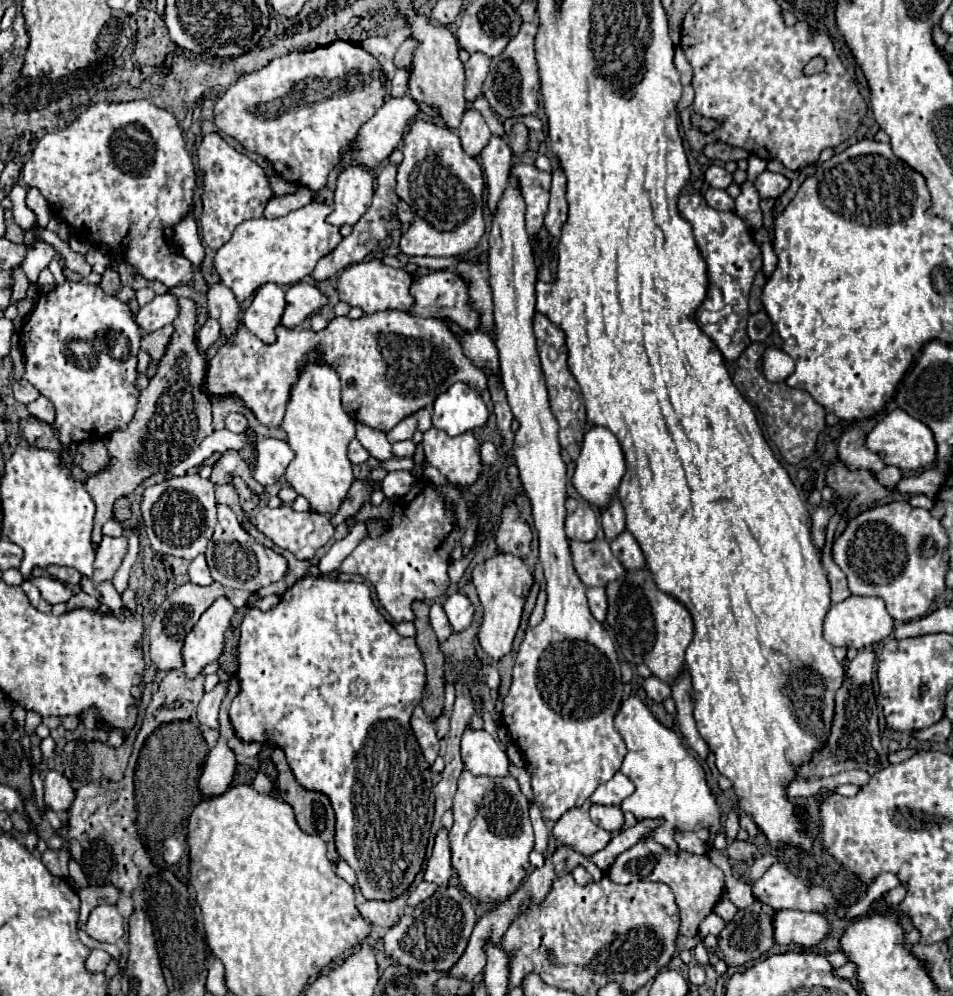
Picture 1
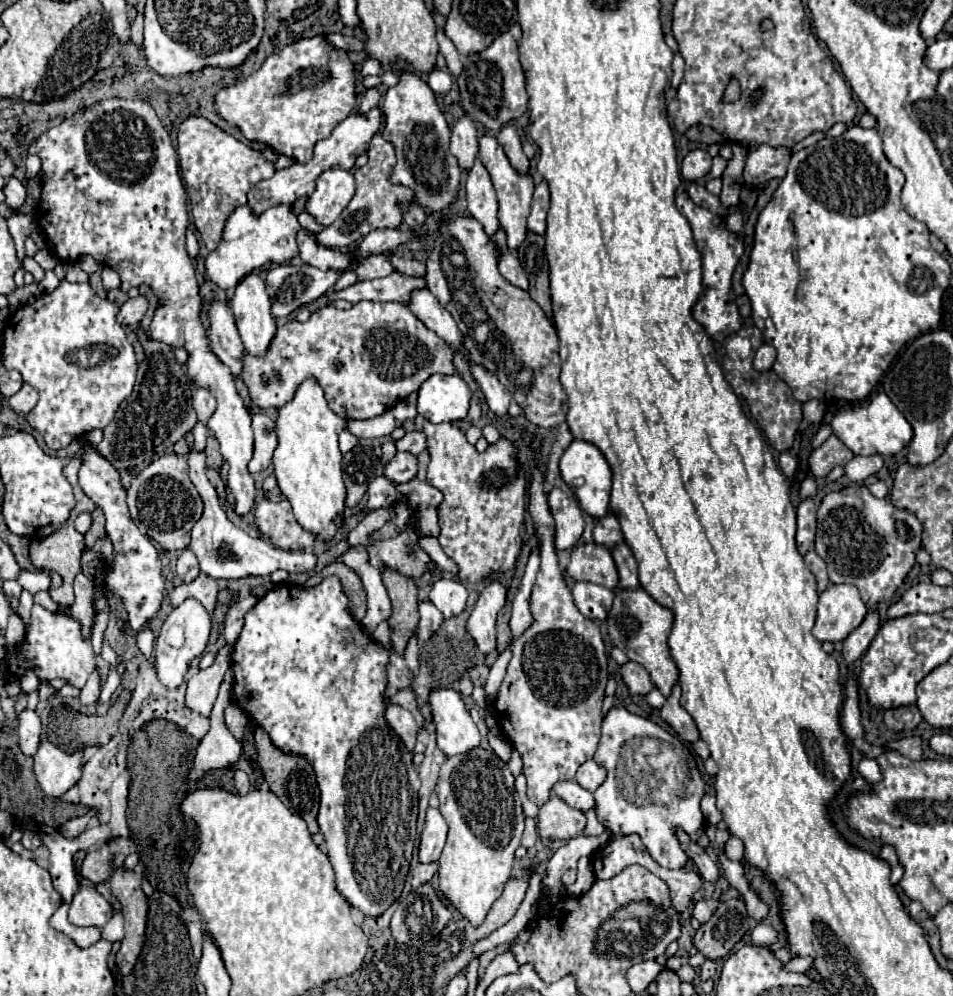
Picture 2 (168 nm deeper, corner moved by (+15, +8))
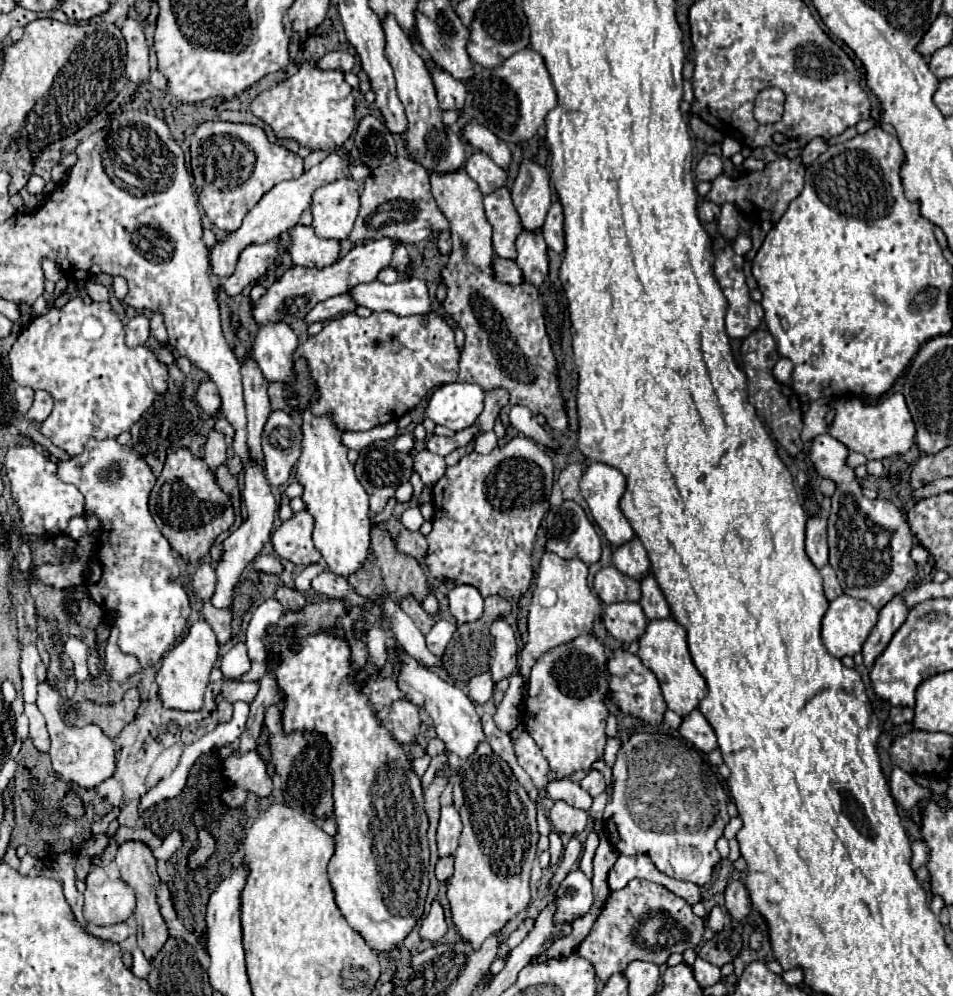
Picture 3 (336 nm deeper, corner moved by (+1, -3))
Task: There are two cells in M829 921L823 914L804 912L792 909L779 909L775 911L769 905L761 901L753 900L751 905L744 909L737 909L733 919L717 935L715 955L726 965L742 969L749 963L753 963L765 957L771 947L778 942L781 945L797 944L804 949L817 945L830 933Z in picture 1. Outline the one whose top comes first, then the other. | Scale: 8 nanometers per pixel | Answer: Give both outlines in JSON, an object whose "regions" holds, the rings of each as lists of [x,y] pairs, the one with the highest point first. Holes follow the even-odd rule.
{"regions":[[[[753,900],[751,905],[744,909],[737,909],[733,919],[726,924],[720,935],[717,935],[718,944],[714,949],[715,955],[729,967],[739,969],[761,960],[775,944],[772,919],[774,913],[775,909],[758,900]]],[[[779,909],[772,919],[774,940],[784,946],[794,943],[807,949],[830,933],[829,921],[820,913]]]]}

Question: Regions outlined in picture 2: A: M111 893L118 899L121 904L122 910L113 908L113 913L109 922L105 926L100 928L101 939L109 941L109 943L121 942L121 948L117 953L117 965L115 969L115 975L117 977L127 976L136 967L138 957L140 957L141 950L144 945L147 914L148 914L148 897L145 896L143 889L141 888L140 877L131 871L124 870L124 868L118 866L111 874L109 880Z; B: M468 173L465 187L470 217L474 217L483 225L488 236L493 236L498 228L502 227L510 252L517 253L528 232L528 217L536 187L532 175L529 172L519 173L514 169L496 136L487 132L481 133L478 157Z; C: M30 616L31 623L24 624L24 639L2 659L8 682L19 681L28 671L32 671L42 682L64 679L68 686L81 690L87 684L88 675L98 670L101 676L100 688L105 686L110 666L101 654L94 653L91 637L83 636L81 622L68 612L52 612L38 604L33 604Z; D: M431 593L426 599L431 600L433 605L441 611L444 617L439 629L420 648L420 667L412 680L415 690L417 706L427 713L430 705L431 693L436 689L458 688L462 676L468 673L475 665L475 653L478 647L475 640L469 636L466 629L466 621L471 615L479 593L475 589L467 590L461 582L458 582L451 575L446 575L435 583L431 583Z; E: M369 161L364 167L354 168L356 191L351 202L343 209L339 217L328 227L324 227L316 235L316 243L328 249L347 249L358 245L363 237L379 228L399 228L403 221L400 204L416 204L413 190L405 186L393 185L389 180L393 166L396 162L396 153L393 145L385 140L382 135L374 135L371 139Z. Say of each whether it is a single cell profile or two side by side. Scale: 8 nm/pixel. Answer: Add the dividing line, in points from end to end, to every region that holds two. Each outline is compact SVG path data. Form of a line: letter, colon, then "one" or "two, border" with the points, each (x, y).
A: two, border (121, 910), (124, 931), (121, 941)
B: two, border (478, 155), (488, 173), (495, 192), (497, 218), (500, 226)
C: one
D: two, border (468, 590), (464, 608), (455, 616), (444, 619)
E: one

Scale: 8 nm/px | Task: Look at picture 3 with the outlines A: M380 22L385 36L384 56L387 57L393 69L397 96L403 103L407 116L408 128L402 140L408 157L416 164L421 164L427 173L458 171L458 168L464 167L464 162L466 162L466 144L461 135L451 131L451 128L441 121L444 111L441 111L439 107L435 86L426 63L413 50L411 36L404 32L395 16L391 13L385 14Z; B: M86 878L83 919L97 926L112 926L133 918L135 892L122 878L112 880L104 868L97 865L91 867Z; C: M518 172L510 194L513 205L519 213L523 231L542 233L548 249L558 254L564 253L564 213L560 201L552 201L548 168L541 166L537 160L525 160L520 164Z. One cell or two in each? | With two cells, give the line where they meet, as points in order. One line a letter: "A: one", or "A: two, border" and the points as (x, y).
A: one
B: one
C: two, border (552, 201), (543, 221), (542, 232)

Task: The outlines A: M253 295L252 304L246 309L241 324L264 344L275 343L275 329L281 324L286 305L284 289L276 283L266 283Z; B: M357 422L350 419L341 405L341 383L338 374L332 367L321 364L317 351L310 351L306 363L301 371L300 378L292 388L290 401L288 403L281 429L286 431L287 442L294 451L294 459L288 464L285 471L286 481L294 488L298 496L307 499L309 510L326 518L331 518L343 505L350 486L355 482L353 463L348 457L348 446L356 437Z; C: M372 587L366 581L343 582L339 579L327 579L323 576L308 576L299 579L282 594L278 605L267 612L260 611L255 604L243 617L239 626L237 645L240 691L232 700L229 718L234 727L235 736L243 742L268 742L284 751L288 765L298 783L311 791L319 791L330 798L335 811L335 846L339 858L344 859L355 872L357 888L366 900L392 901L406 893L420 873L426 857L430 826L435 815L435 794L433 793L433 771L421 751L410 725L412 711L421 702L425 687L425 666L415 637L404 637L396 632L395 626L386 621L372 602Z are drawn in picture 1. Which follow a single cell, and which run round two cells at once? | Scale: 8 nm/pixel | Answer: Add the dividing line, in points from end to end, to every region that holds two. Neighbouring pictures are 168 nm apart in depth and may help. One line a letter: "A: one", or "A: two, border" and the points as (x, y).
A: one
B: one
C: one

